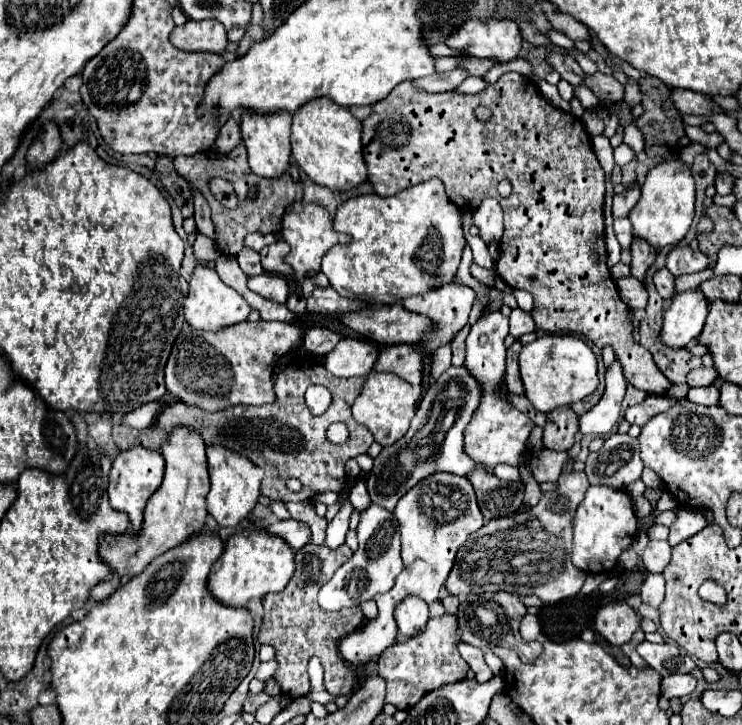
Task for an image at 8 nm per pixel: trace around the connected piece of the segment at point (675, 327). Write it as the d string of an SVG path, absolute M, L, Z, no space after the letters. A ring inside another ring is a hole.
M699 287L675 295L663 313L661 339L673 349L681 349L695 341L703 331L707 309L709 301Z

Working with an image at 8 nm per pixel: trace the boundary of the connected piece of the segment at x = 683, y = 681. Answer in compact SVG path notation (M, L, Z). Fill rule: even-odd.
M673 675L673 677L665 677L661 681L661 695L667 699L675 699L675 697L687 697L693 693L695 689L695 677L693 675Z

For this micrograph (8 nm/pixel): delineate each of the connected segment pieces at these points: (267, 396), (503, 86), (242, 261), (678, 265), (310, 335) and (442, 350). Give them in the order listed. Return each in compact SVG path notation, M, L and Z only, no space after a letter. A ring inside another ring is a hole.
M245 321L239 325L231 325L219 331L199 331L185 325L183 335L175 339L171 357L165 367L165 385L167 391L187 405L199 405L207 411L225 409L231 405L271 405L275 403L273 393L273 363L297 347L303 339L303 329L295 323L281 323L281 321Z
M505 73L499 77L497 83L489 85L483 93L479 95L465 95L465 93L457 93L457 91L443 91L443 93L427 93L427 91L419 91L415 81L403 81L399 83L383 101L377 101L373 105L373 111L371 115L363 121L363 157L365 157L365 163L367 163L367 181L373 185L375 193L377 195L383 195L383 197L389 197L389 195L395 195L399 193L401 189L407 189L415 183L421 183L429 177L439 177L443 183L445 183L445 191L449 195L449 199L463 211L473 211L473 207L479 207L479 203L483 201L483 197L495 197L503 211L505 211L505 233L503 233L503 239L499 243L499 261L495 263L495 271L501 279L505 279L505 283L513 289L523 289L527 293L533 295L533 301L535 301L535 309L531 313L537 329L543 329L543 331L573 331L573 333L583 333L589 341L593 341L599 349L603 345L611 345L615 349L615 355L617 359L621 361L623 365L623 373L627 377L627 381L637 387L637 389L643 389L645 393L649 395L667 395L671 383L669 379L657 369L651 353L647 353L647 349L643 349L639 343L635 343L635 337L633 337L633 325L627 317L629 309L627 305L623 305L623 301L619 301L619 293L615 289L615 281L611 279L611 273L607 269L607 253L605 253L605 241L603 241L603 233L605 233L605 225L603 225L603 195L605 195L605 173L597 161L597 155L593 153L591 149L591 139L581 123L581 119L577 119L575 115L567 113L567 111L561 111L557 107L553 107L551 103L547 103L543 99L543 95L539 93L539 89L533 85L533 81L529 77L523 77L519 73ZM475 107L491 107L493 109L493 117L487 121L487 123L481 123L475 119ZM507 179L511 181L513 185L513 191L507 199L499 197L499 191L497 191L497 185Z
M243 247L237 255L239 259L239 267L243 269L245 275L259 275L263 273L263 267L261 267L261 261L259 261L259 253L249 249L249 247Z
M673 247L667 255L667 269L677 277L685 273L695 273L707 269L709 259L701 251L693 251L691 247Z
M315 325L315 327L307 327L303 345L305 345L307 351L311 351L315 355L327 355L327 353L331 353L331 349L335 349L335 345L341 339L343 337L337 331L321 327L321 325Z
M445 343L445 345L441 345L433 353L433 359L431 359L431 377L439 377L449 367L451 367L451 345Z

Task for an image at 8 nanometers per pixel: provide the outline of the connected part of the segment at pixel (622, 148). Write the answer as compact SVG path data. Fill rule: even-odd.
M621 143L621 145L615 149L615 163L617 163L617 165L629 163L633 157L635 157L633 149L631 149L629 145L625 145L625 143Z

